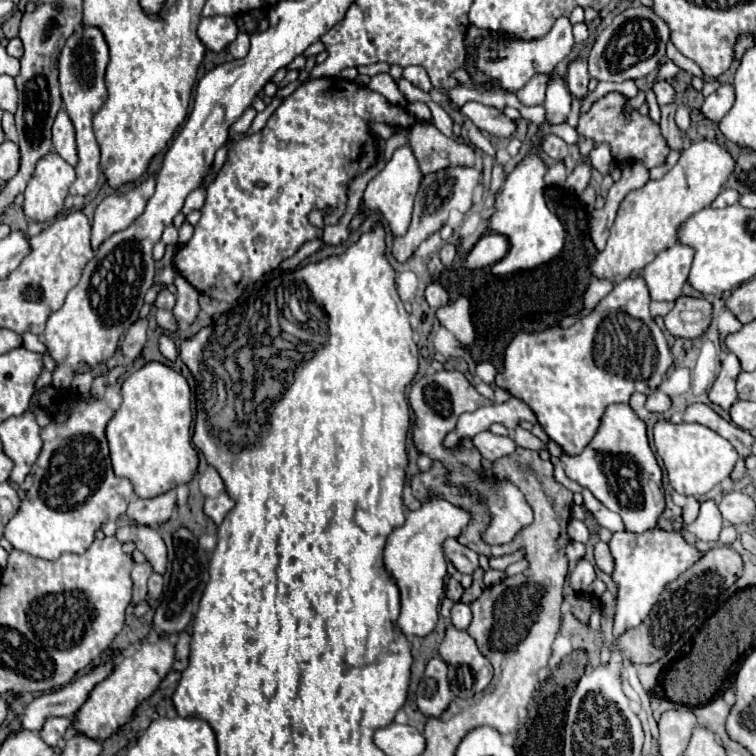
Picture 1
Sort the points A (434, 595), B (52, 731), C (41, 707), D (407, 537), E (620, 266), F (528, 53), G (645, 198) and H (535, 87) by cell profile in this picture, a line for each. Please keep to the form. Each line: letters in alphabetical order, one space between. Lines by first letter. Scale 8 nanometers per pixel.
A D
B
C
E G
F
H

